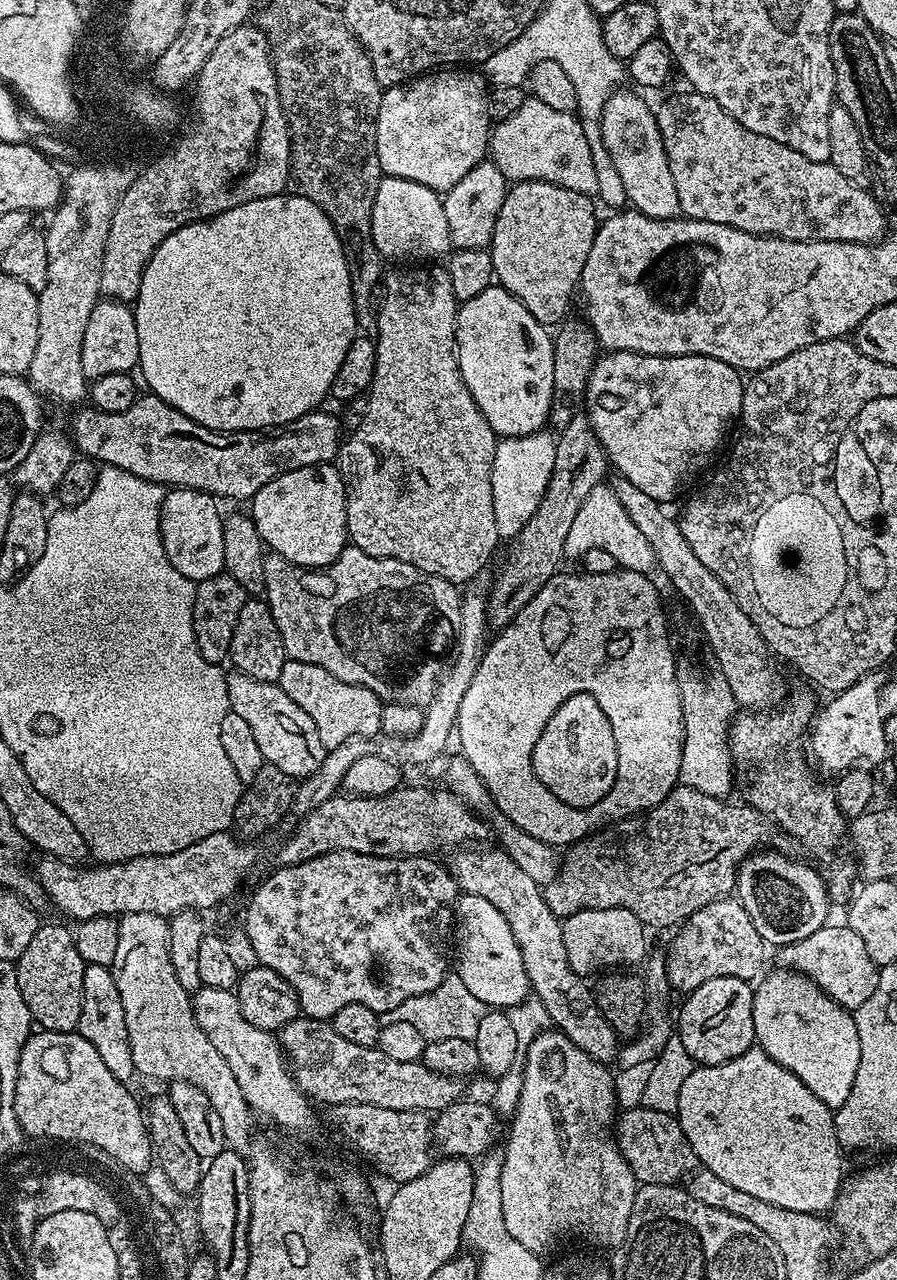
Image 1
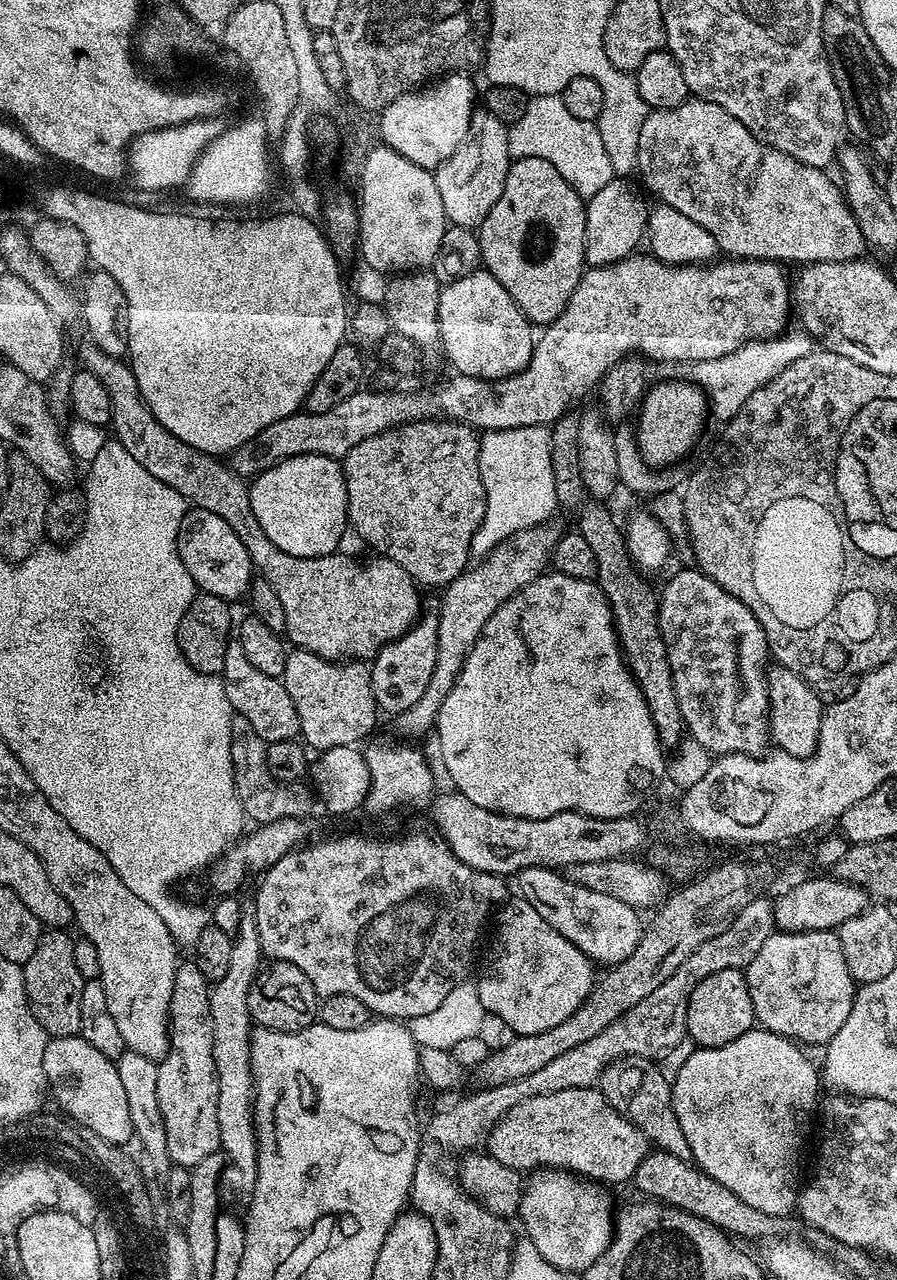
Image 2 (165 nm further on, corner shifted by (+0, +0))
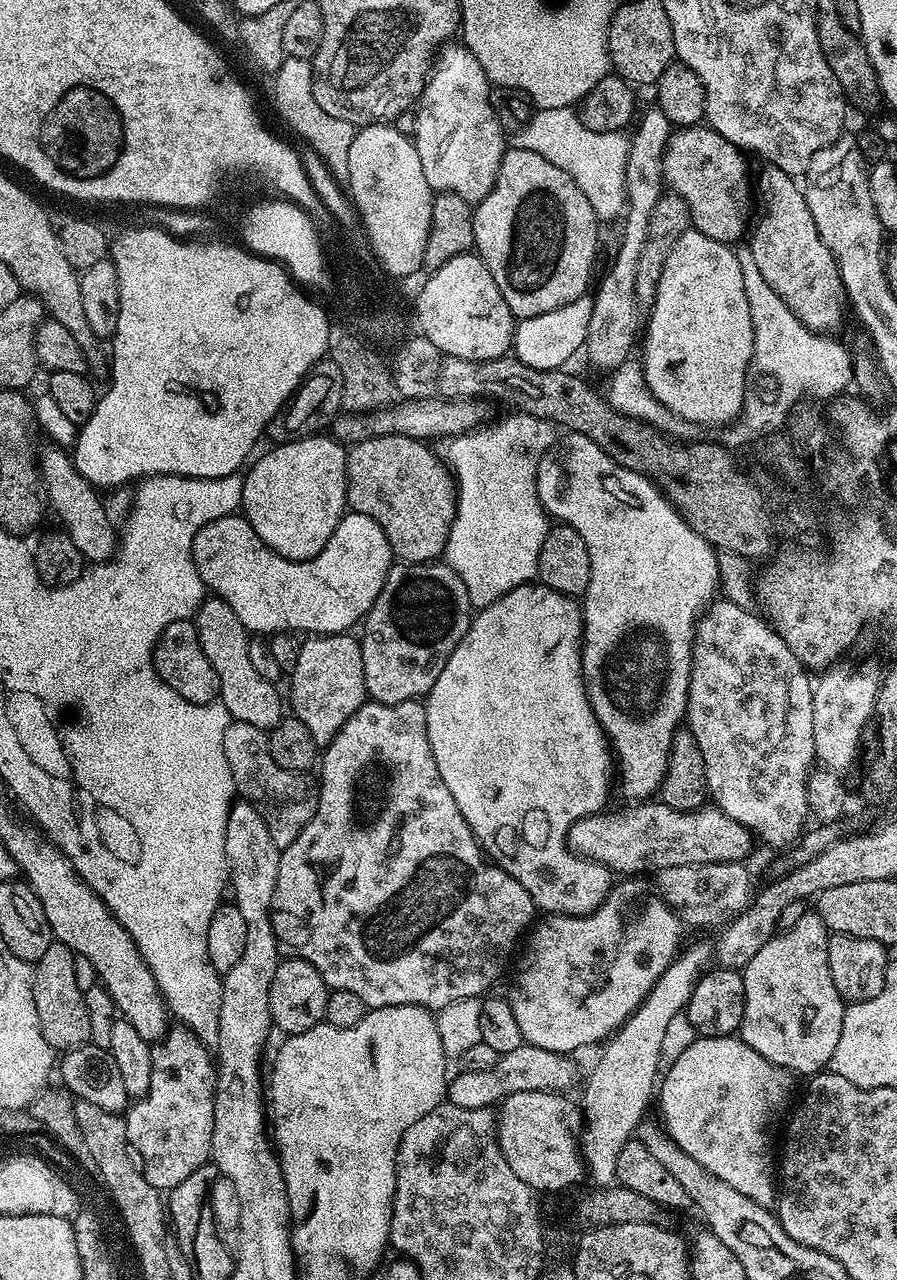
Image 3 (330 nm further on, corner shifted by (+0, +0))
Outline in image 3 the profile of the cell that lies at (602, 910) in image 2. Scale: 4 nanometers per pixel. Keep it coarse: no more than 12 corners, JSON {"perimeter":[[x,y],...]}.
{"perimeter":[[575,596],[472,617],[426,734],[541,913],[614,883],[568,847],[614,788]]}

